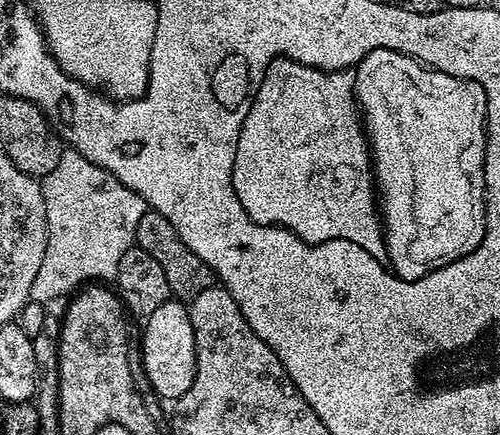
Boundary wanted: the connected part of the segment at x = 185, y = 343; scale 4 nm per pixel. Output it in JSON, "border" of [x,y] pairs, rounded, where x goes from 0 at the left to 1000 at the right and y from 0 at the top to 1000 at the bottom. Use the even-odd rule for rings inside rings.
{"border":[[[336,690],[312,708],[284,749],[286,853],[298,864],[298,883],[322,920],[370,910],[390,862],[390,775],[380,710],[364,692]]]}

